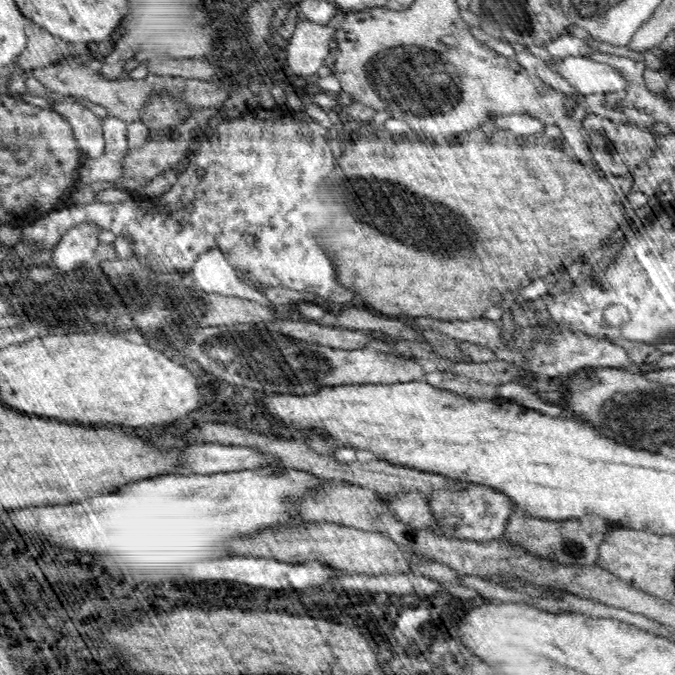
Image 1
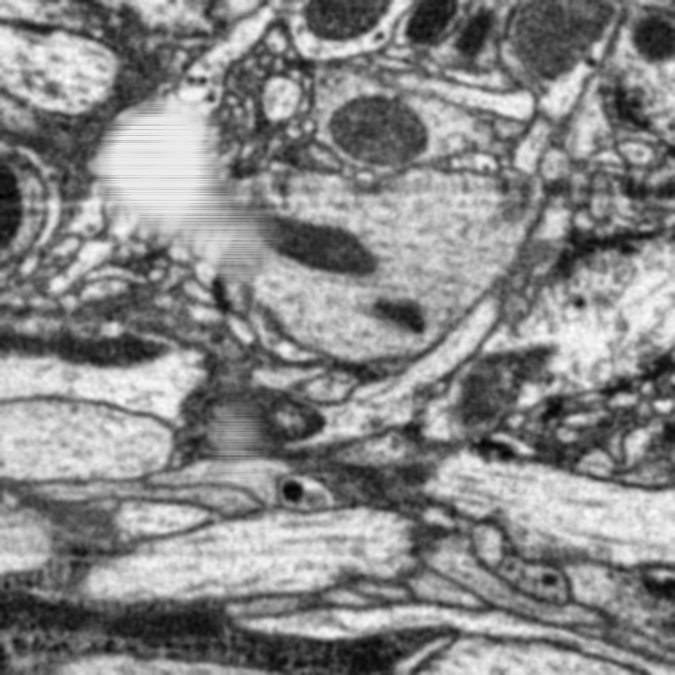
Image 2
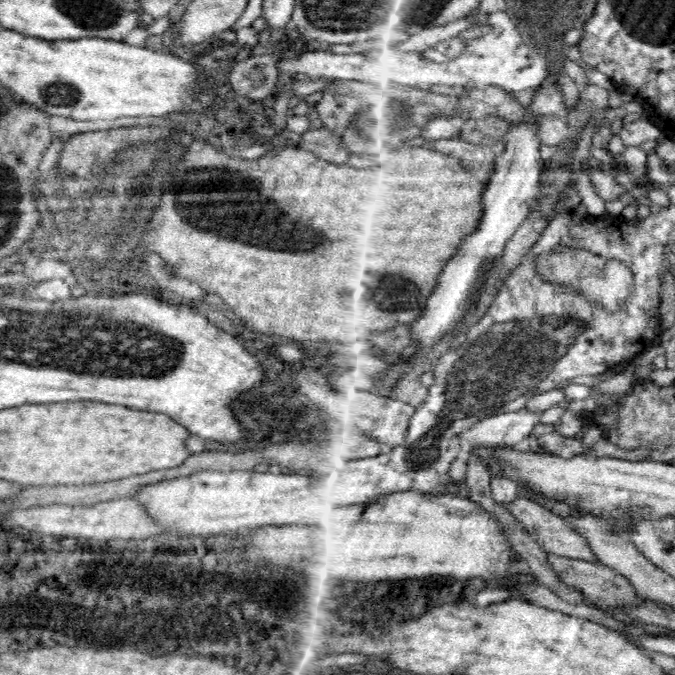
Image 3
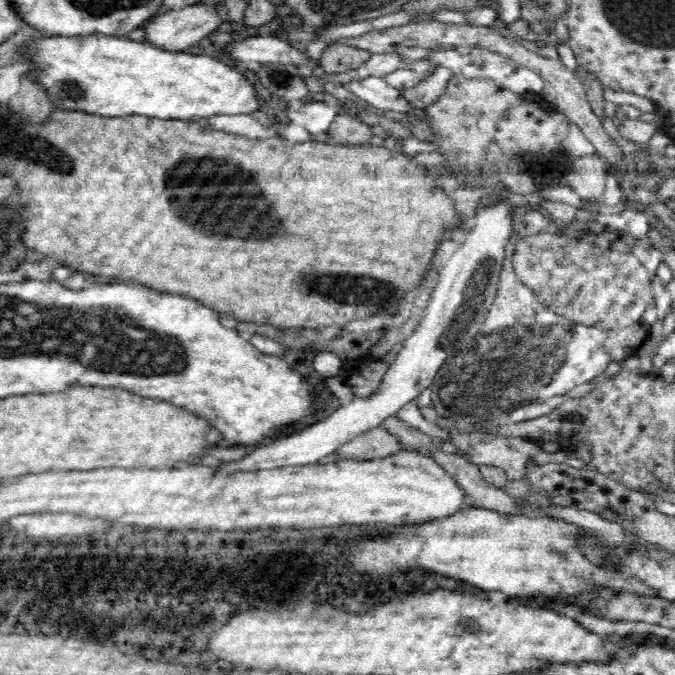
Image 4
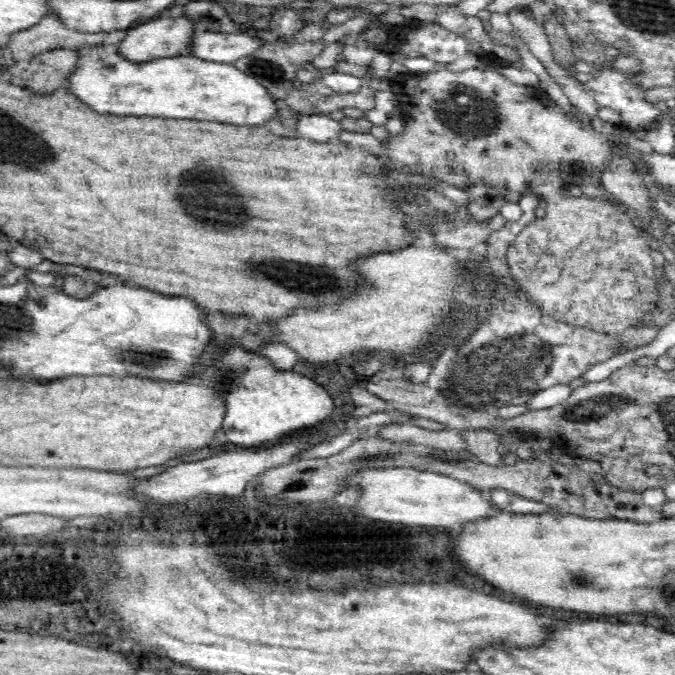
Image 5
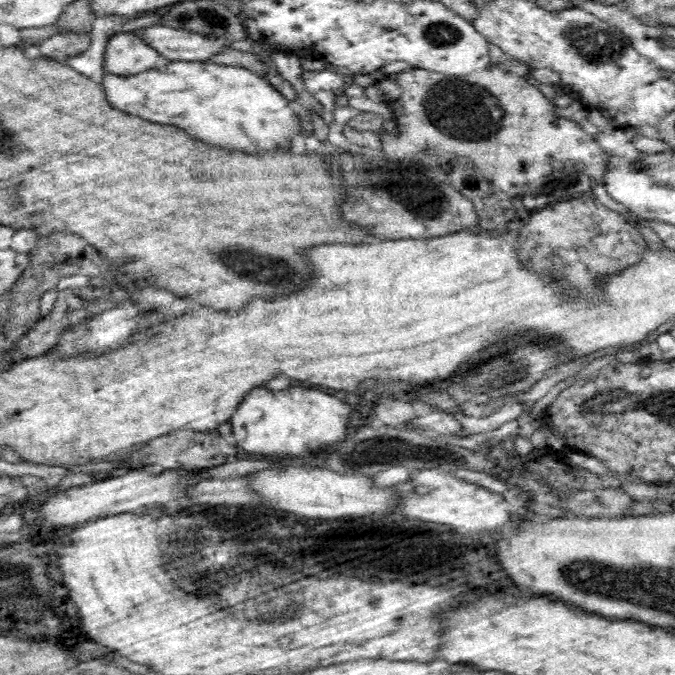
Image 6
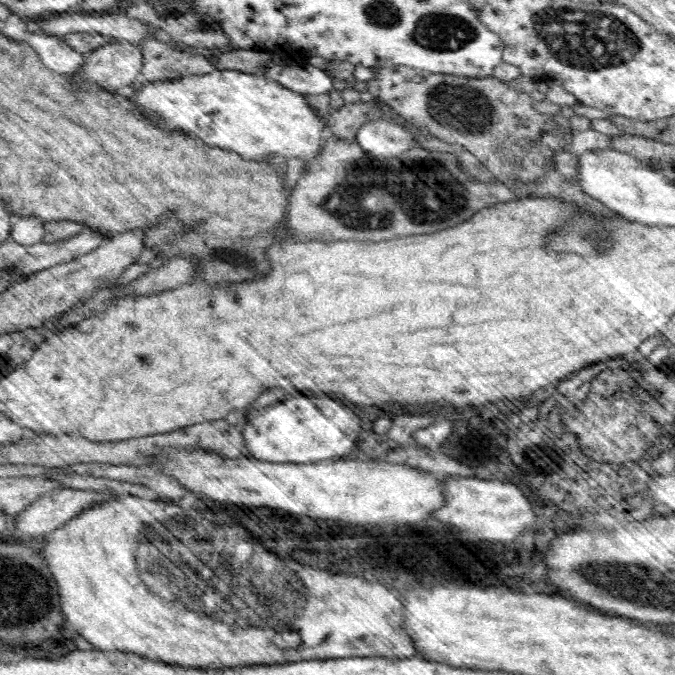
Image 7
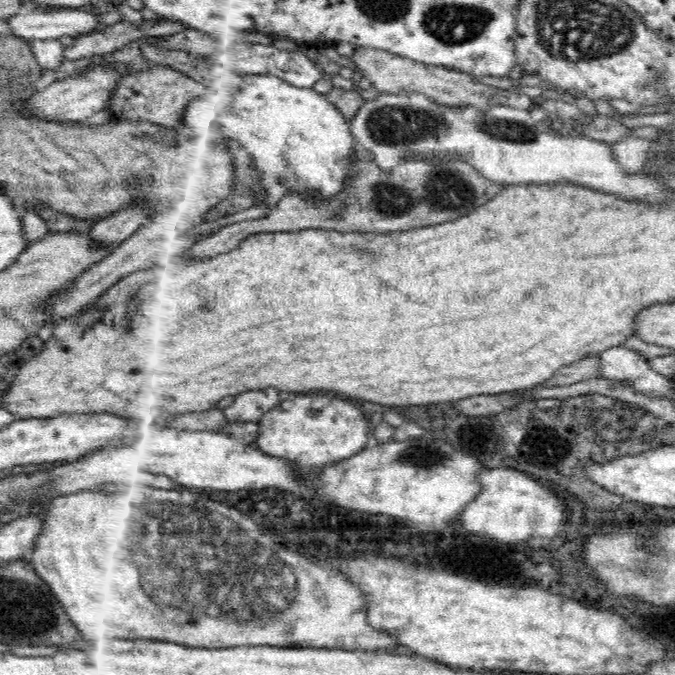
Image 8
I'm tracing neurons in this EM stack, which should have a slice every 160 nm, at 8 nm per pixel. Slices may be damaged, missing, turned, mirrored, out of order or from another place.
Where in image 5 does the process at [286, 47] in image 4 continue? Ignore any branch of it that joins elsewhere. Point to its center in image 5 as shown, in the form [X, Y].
[221, 47]

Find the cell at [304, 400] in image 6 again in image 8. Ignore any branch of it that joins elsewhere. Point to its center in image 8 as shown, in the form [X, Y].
[314, 431]

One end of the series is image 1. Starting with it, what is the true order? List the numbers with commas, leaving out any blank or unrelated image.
1, 2, 3, 4, 5, 6, 7, 8

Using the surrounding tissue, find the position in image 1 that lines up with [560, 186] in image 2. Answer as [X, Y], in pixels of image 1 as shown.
[593, 142]

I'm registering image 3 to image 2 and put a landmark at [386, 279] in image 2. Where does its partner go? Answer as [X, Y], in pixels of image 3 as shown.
[390, 263]

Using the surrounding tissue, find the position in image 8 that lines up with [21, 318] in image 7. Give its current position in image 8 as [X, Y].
[20, 325]

